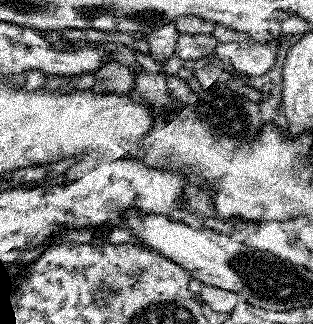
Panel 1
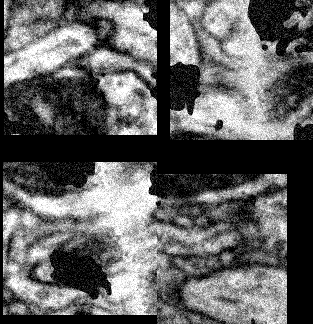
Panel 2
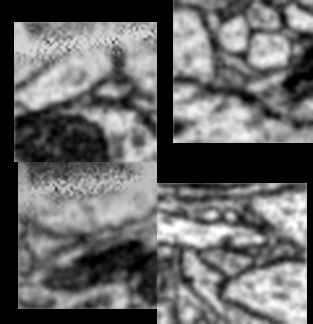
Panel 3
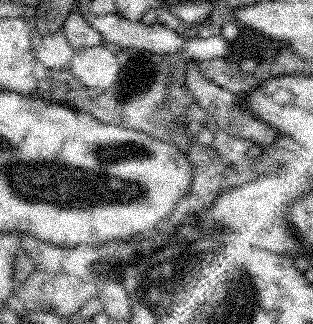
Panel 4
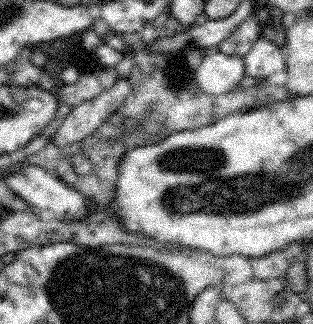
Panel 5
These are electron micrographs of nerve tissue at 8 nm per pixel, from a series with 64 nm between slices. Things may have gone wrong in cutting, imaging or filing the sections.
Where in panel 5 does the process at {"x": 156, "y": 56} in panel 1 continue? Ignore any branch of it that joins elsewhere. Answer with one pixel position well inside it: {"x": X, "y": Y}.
{"x": 189, "y": 6}

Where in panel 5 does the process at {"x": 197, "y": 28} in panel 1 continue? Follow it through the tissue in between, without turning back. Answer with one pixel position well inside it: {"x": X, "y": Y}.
{"x": 223, "y": 6}

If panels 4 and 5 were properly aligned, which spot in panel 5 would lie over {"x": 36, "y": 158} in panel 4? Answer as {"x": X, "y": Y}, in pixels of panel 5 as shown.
{"x": 282, "y": 165}

